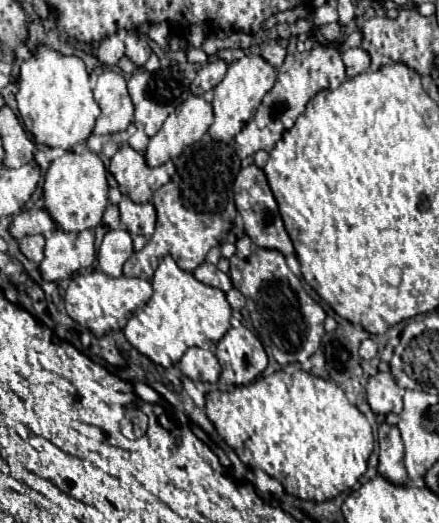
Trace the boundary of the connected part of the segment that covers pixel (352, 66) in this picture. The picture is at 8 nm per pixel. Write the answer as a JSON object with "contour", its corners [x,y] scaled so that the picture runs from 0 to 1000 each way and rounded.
{"contour":[[[793,90],[784,101],[779,101],[779,117],[788,124],[788,143],[793,147],[806,147],[815,143],[820,136],[829,136],[834,128],[843,128],[843,109],[834,98],[825,98],[820,90]]]}

